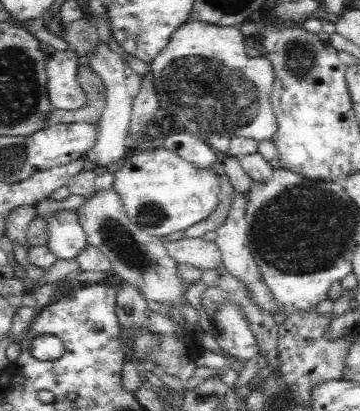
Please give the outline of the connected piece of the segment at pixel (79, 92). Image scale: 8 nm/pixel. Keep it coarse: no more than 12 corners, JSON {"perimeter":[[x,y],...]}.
{"perimeter":[[73,50],[47,53],[51,109],[86,102]]}

